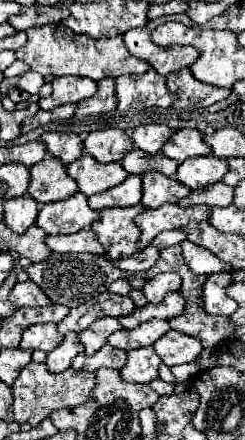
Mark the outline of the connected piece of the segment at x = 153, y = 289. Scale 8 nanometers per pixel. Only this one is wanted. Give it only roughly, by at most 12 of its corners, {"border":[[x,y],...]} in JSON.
{"border":[[160,273],[146,281],[148,303],[160,303],[168,291],[178,291],[178,273]]}

